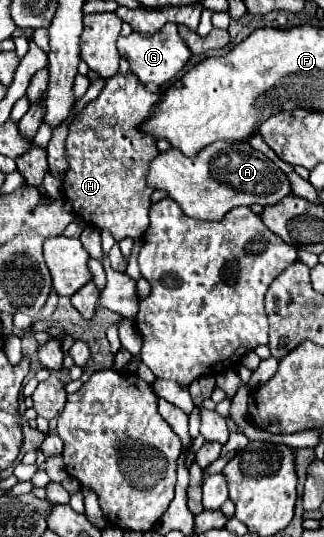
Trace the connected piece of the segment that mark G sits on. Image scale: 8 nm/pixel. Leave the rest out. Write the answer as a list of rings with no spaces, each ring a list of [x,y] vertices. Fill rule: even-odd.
[[[166,24],[160,32],[156,32],[152,36],[142,36],[142,34],[136,34],[136,32],[132,32],[130,36],[120,36],[118,38],[118,52],[122,52],[122,56],[130,64],[130,70],[146,86],[166,84],[170,78],[174,78],[182,70],[182,66],[192,56],[190,50],[186,48],[186,44],[182,42],[182,38],[178,36],[176,24]]]

